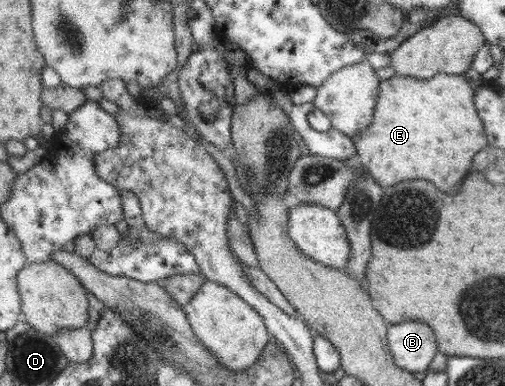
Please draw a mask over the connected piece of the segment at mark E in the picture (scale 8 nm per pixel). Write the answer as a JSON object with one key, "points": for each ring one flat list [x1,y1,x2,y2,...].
{"points":[[395,75,379,83,379,95,371,125,358,131,351,139,356,147,357,161,380,186,394,186,402,180,430,180,444,192,456,192,472,166,477,152,488,146,482,119,474,106,474,85,464,75,438,75,422,80]]}

